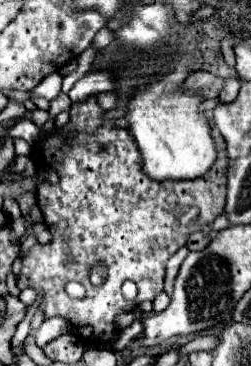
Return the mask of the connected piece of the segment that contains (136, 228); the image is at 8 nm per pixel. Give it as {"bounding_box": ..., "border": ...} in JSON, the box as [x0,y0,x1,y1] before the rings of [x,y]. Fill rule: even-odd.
{"bounding_box":[17,96,227,348],"border":[[[95,96],[87,98],[81,104],[73,104],[69,110],[71,118],[63,130],[55,130],[47,136],[39,136],[33,144],[33,160],[37,160],[37,168],[51,168],[59,174],[59,184],[53,186],[49,182],[39,182],[37,186],[37,206],[43,212],[45,226],[53,234],[49,244],[35,244],[23,258],[21,258],[21,274],[17,278],[17,288],[35,288],[41,294],[43,316],[45,320],[59,316],[65,318],[69,324],[77,326],[91,326],[91,338],[81,338],[83,346],[95,348],[111,348],[119,336],[117,316],[121,312],[133,312],[137,304],[143,300],[153,300],[157,292],[163,290],[163,276],[165,276],[165,262],[171,254],[175,254],[181,246],[185,246],[187,238],[199,230],[199,224],[213,222],[225,210],[225,172],[227,172],[227,152],[225,144],[219,140],[219,158],[213,166],[209,176],[203,180],[165,180],[155,182],[149,180],[141,172],[141,156],[137,146],[133,144],[133,136],[129,132],[119,130],[113,122],[101,122],[103,110],[97,106]],[[67,132],[77,132],[75,138],[67,140]],[[95,262],[105,262],[109,268],[109,276],[103,286],[91,286],[89,282],[89,268]],[[75,280],[85,286],[85,298],[71,298],[65,292],[65,284]],[[125,280],[133,280],[139,288],[139,294],[133,302],[125,302],[121,296],[121,284]]]}

